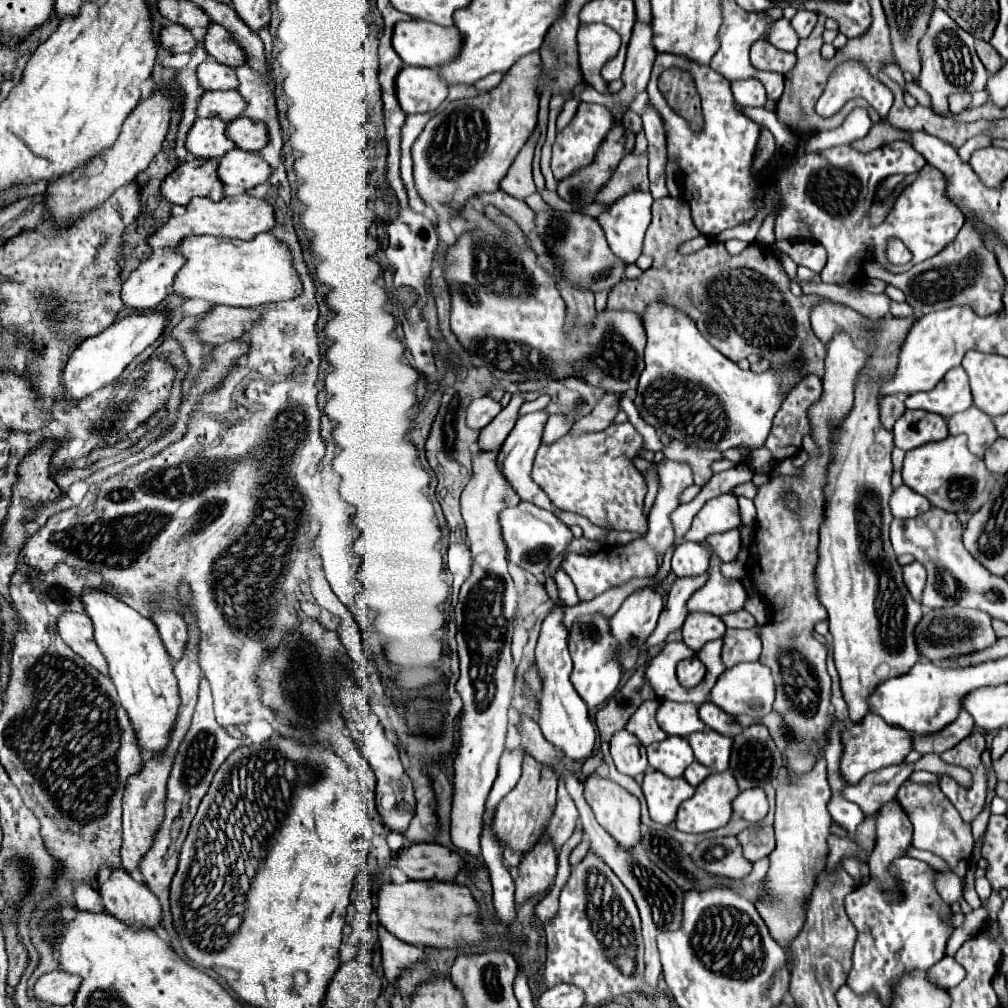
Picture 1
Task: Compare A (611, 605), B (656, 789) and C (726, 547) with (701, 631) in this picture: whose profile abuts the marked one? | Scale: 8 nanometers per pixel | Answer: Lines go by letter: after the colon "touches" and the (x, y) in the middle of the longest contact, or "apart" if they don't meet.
A: apart
B: apart
C: apart

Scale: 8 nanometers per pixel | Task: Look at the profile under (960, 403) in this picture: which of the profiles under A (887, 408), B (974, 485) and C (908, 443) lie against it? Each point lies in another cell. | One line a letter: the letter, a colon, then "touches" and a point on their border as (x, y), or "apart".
A: touches (904, 402)
B: apart
C: touches (927, 411)

